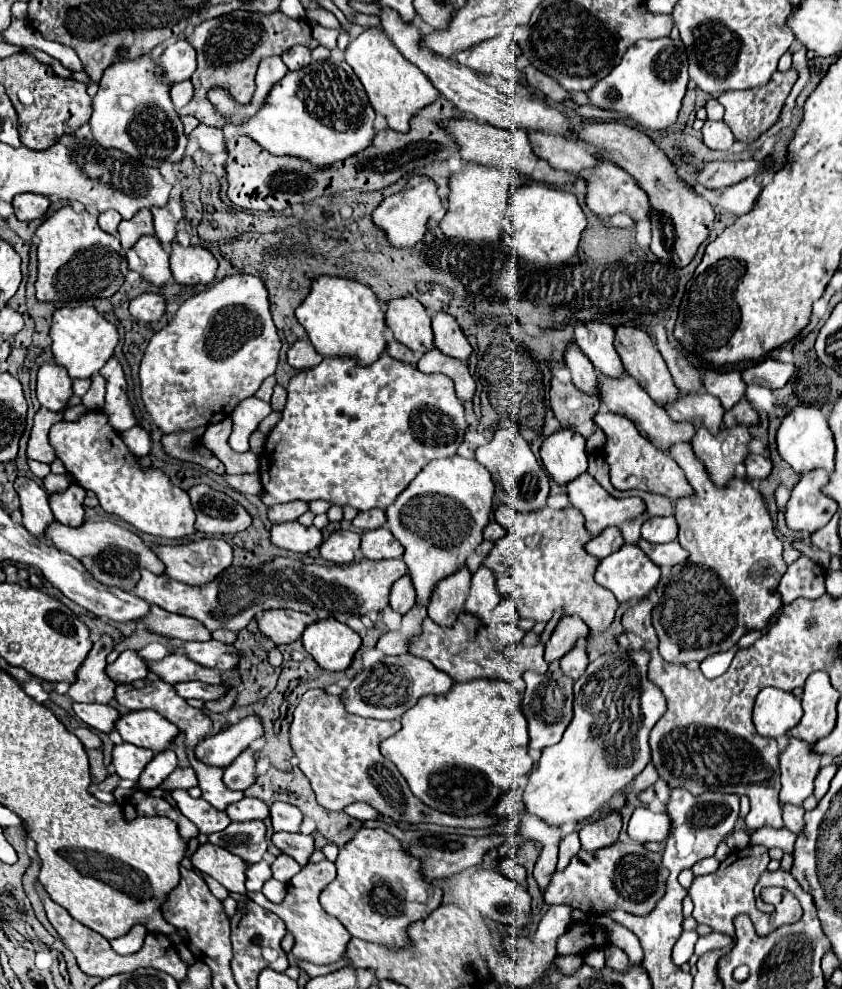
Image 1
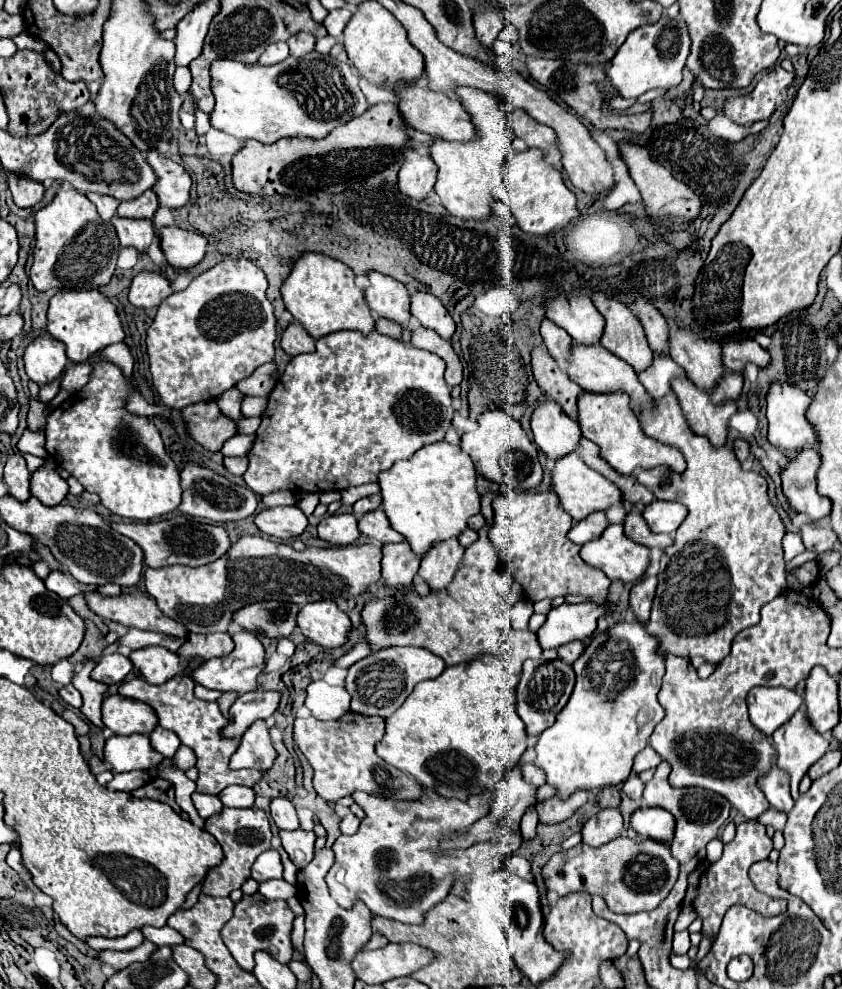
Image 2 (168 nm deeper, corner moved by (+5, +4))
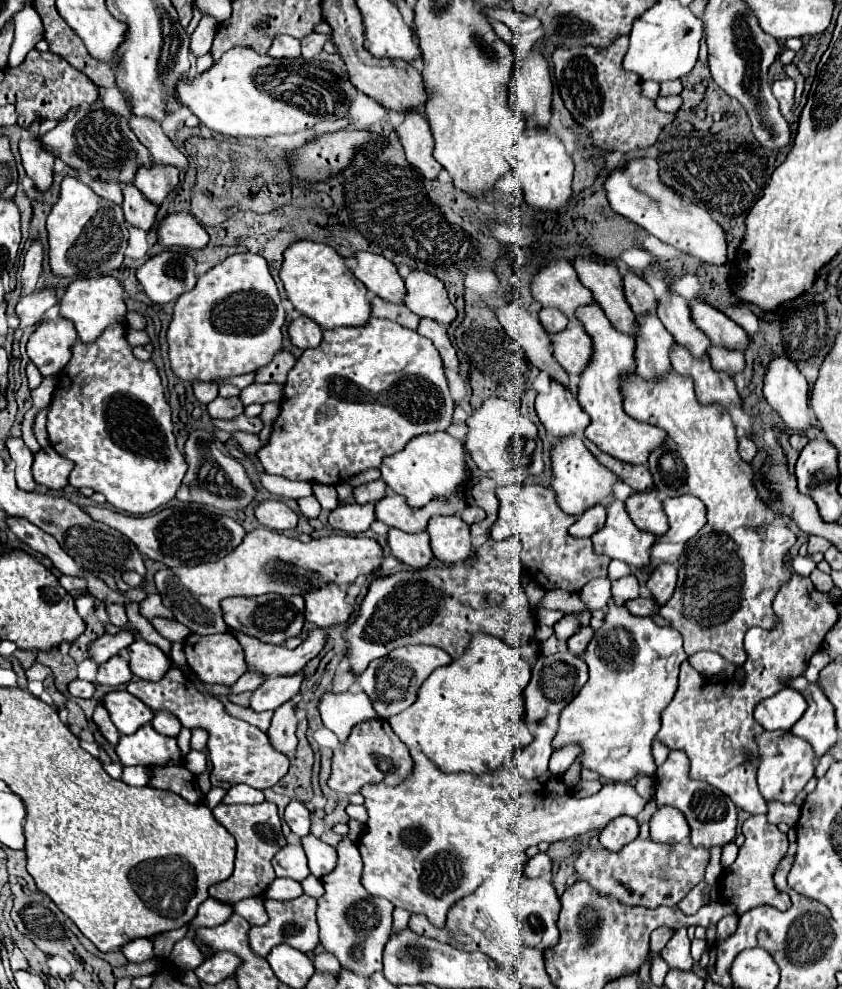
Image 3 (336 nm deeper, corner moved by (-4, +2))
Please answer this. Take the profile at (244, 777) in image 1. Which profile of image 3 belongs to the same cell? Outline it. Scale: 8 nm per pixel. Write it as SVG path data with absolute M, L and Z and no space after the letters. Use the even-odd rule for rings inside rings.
M287 701L275 711L269 727L269 741L279 753L289 755L295 751L297 747L295 729L297 729L297 707L293 701Z

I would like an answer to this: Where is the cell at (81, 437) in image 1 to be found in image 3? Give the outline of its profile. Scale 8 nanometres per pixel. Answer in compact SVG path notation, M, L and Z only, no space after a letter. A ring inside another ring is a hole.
M127 323L111 325L93 345L75 341L73 357L57 375L51 407L47 411L47 433L51 447L75 463L69 485L81 489L91 487L107 497L107 501L125 513L145 515L169 503L187 471L187 463L175 445L171 407L165 401L161 377L153 361L139 361L127 341Z

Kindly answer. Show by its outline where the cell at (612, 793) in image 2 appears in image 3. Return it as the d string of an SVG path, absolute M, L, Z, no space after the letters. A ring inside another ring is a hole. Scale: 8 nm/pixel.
M411 749L411 759L413 773L401 785L389 787L385 783L371 783L361 787L369 819L357 847L363 857L363 887L367 893L385 897L395 907L411 913L423 913L435 927L443 927L449 907L457 903L457 899L471 895L487 877L525 865L525 851L531 845L539 845L541 841L555 843L589 831L601 831L619 815L637 817L647 805L647 799L629 783L605 783L597 795L577 799L561 775L555 775L555 783L551 779L523 781L507 769L495 769L483 775L445 773L417 749Z

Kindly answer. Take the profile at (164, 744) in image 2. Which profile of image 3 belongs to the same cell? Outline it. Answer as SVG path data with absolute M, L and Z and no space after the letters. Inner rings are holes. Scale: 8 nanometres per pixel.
M153 711L153 721L151 725L161 733L161 735L169 735L169 737L177 737L181 731L181 723L177 721L177 717L173 717L173 713L165 713L165 711Z

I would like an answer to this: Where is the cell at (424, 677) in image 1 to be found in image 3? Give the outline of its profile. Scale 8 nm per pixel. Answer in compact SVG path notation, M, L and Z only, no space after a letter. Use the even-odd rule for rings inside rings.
M407 645L407 647L397 647L389 655L371 661L369 667L361 673L359 683L361 683L361 689L373 701L373 707L379 713L379 717L387 719L387 717L391 717L391 715L401 713L403 709L407 709L415 701L417 689L421 687L421 683L437 667L443 667L443 665L449 665L449 663L451 663L451 655L445 653L439 647L433 647L433 645Z

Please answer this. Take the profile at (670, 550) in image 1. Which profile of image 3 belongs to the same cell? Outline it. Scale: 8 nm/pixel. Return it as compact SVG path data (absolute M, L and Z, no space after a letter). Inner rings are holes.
M653 487L651 491L639 493L635 491L627 501L627 513L631 515L633 523L643 529L649 531L657 537L661 537L667 531L667 517L663 511L663 503L657 499L657 489Z

